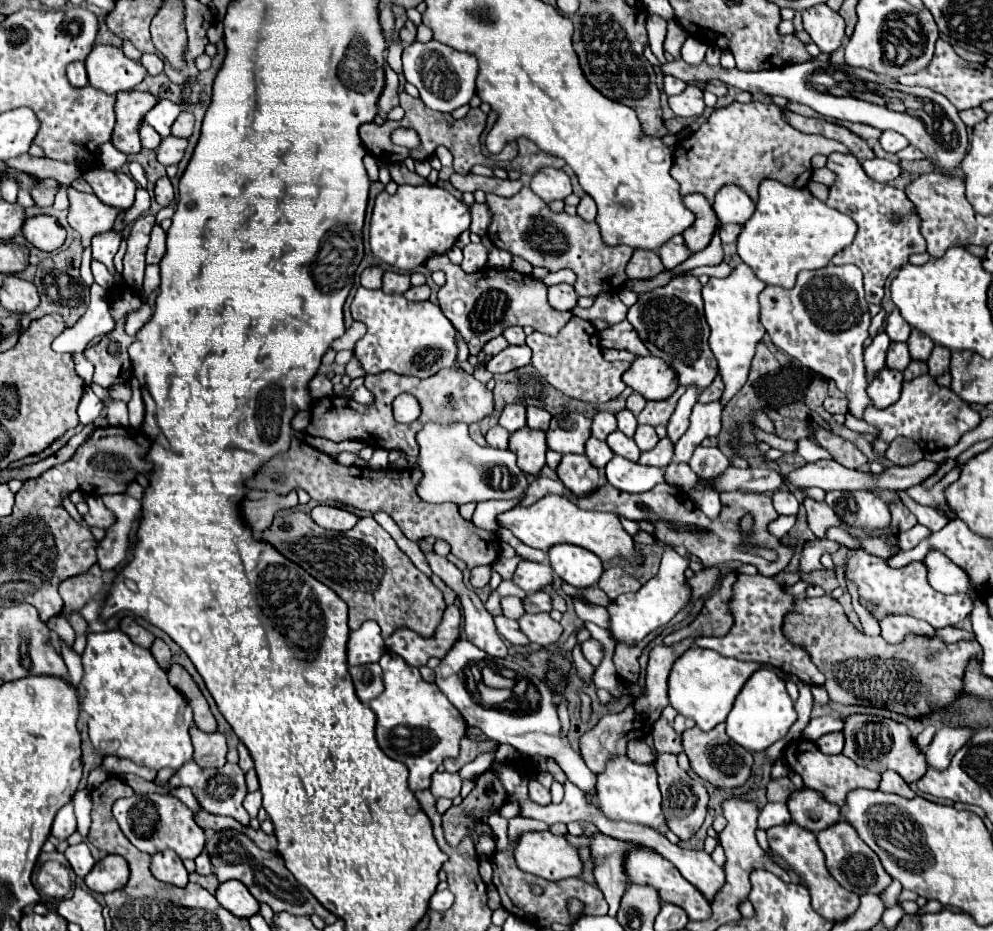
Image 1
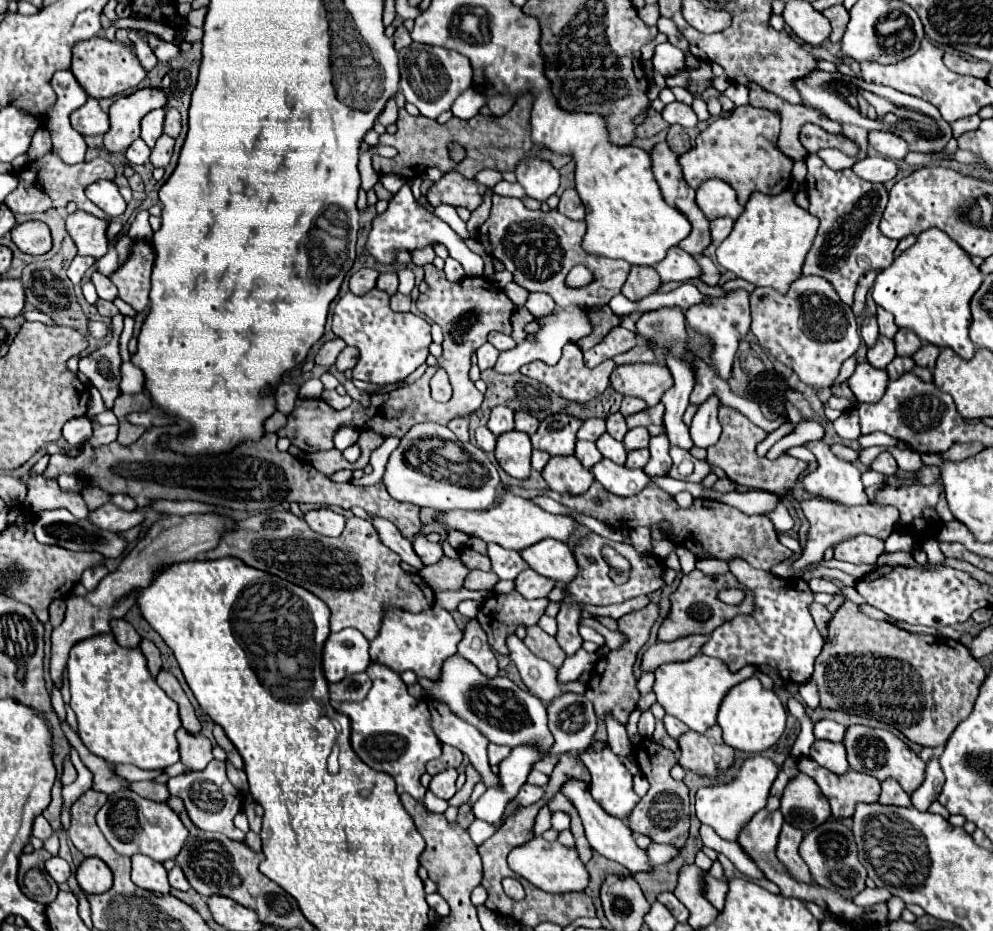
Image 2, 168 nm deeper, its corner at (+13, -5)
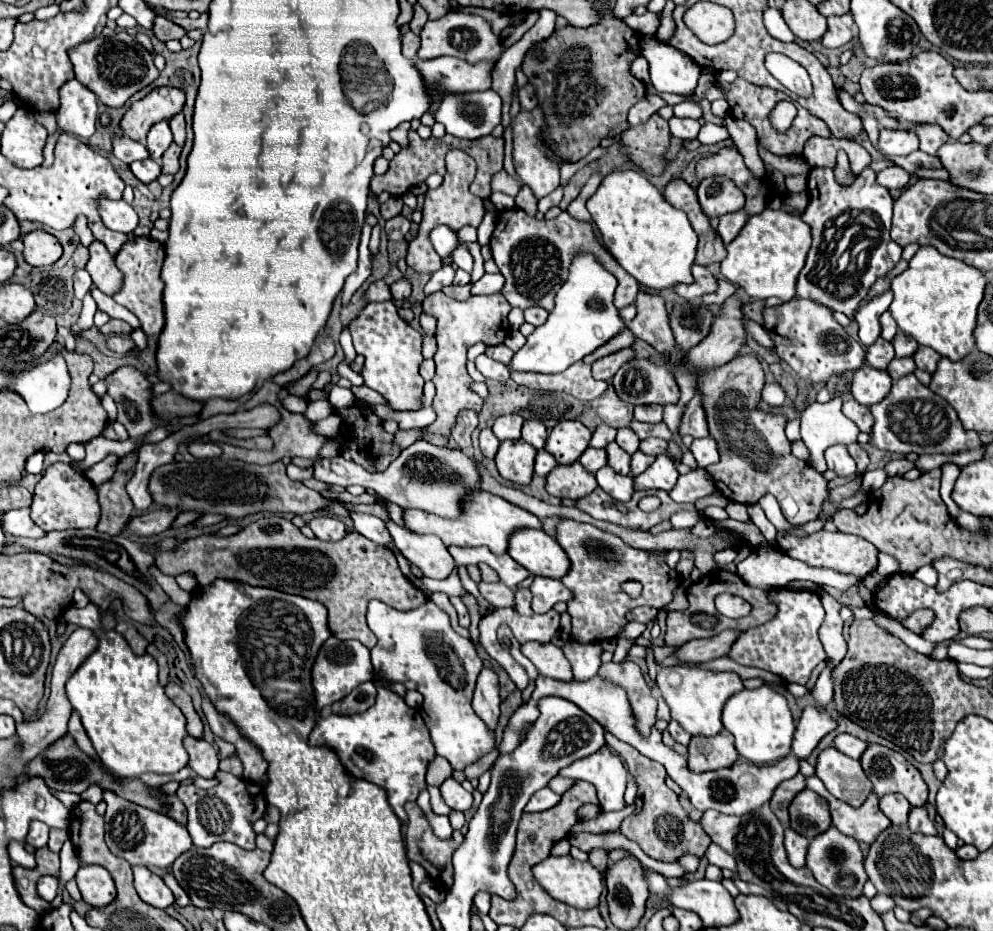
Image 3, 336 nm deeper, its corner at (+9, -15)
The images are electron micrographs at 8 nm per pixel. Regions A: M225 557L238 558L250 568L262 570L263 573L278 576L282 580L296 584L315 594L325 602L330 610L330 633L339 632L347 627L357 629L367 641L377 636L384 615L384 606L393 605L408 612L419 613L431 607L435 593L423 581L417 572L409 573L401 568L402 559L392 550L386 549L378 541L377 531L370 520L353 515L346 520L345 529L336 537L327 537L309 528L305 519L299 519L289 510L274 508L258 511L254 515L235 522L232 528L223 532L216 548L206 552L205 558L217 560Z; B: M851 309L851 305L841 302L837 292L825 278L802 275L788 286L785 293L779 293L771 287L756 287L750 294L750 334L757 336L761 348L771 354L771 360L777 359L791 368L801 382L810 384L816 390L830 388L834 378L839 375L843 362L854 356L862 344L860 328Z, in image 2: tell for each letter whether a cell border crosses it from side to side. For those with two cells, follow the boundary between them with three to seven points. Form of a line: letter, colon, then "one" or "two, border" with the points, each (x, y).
A: one
B: one

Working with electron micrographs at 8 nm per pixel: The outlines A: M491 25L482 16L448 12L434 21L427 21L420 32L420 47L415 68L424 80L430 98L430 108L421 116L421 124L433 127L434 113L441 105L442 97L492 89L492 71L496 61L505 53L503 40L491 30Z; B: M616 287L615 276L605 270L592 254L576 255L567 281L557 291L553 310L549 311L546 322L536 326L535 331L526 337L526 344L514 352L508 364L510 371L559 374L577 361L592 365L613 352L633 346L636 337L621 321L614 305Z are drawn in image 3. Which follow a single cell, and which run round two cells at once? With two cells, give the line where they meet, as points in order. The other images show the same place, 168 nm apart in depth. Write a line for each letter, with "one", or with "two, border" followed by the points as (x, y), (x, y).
A: two, border (417, 57), (429, 59), (449, 55), (460, 57), (470, 63), (484, 60), (495, 62)
B: two, border (627, 326), (604, 343), (581, 360)

